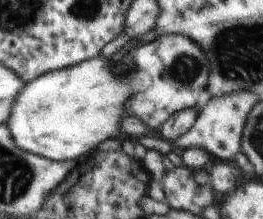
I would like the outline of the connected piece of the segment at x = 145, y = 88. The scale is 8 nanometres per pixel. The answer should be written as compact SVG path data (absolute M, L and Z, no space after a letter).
M164 34L149 43L136 44L133 54L138 61L136 72L132 72L132 96L124 104L126 114L136 116L154 130L175 112L197 108L205 101L211 65L194 40L184 34Z

